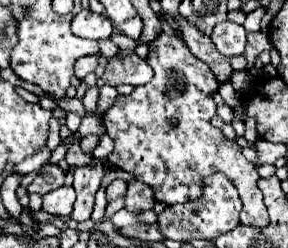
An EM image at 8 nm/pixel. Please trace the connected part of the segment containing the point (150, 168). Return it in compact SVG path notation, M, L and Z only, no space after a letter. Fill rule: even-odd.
M163 18L161 24L163 32L149 44L147 56L147 64L155 72L153 80L145 86L137 86L129 96L117 96L115 104L107 114L103 114L107 134L115 142L115 150L107 162L149 184L155 198L165 204L197 200L203 190L203 178L213 172L223 172L241 196L241 224L265 228L269 224L269 216L263 204L263 194L257 188L259 174L255 164L241 154L241 146L237 146L237 142L225 138L219 128L211 126L215 102L209 94L219 88L215 76L205 62L197 60L189 52ZM169 118L177 118L179 126L169 126Z

